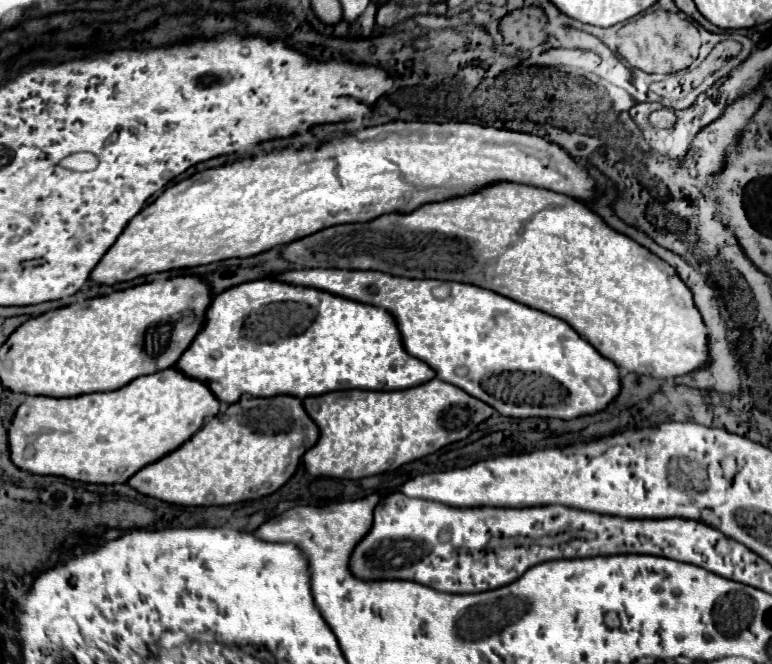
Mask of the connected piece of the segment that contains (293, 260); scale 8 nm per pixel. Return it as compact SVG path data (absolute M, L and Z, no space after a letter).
M496 182L488 188L482 188L480 192L472 192L468 196L456 196L452 200L436 202L436 204L424 204L424 208L416 208L416 212L410 212L408 216L400 216L400 212L390 212L388 216L380 216L380 220L370 220L368 224L338 224L324 228L316 234L304 236L300 240L294 240L292 244L282 246L282 258L290 264L296 264L300 268L342 268L342 270L378 270L392 276L402 278L438 278L438 280L456 280L474 284L492 292L498 292L506 298L512 298L520 304L526 304L530 308L536 308L540 312L552 314L564 322L568 322L584 340L588 340L604 358L612 360L622 372L636 372L652 378L676 378L682 374L688 374L704 364L708 364L708 340L702 316L698 308L692 302L692 292L688 286L676 276L674 268L670 268L664 260L654 256L650 250L634 242L632 238L612 230L598 214L588 210L582 202L576 202L570 196L562 196L558 192L550 192L544 188L528 186L528 184L512 184L512 182Z

